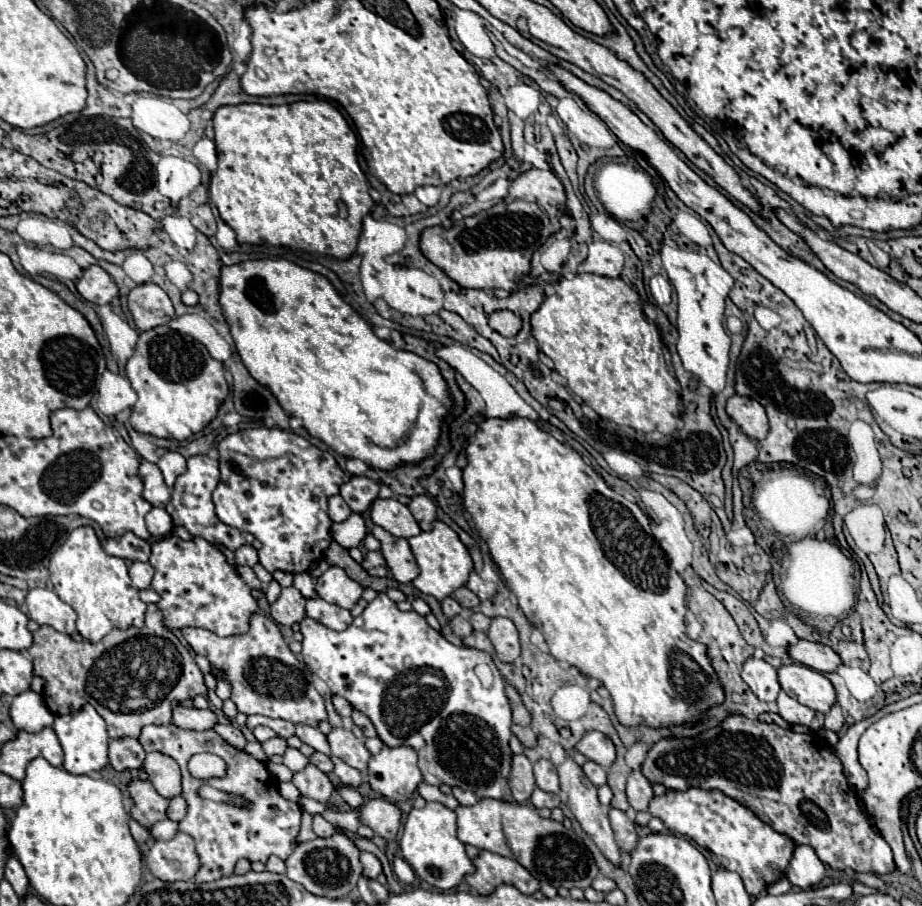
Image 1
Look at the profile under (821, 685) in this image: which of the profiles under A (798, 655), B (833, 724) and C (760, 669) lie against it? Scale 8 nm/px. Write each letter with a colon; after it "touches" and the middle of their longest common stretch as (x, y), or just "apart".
A: touches (809, 666)
B: touches (831, 707)
C: touches (777, 680)

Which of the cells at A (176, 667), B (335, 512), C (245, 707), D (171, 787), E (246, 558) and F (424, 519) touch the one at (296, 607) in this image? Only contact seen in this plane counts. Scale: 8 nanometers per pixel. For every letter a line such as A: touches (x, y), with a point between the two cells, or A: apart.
A: apart
B: apart
C: touches (272, 619)
D: apart
E: apart
F: apart

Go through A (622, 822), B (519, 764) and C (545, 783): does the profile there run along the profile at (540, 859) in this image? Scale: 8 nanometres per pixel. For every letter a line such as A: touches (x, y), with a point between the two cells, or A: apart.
A: apart
B: touches (520, 802)
C: apart

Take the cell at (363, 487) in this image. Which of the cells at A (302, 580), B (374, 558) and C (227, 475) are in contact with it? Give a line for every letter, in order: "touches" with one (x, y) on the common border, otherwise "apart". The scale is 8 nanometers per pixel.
A: apart
B: apart
C: touches (341, 485)

